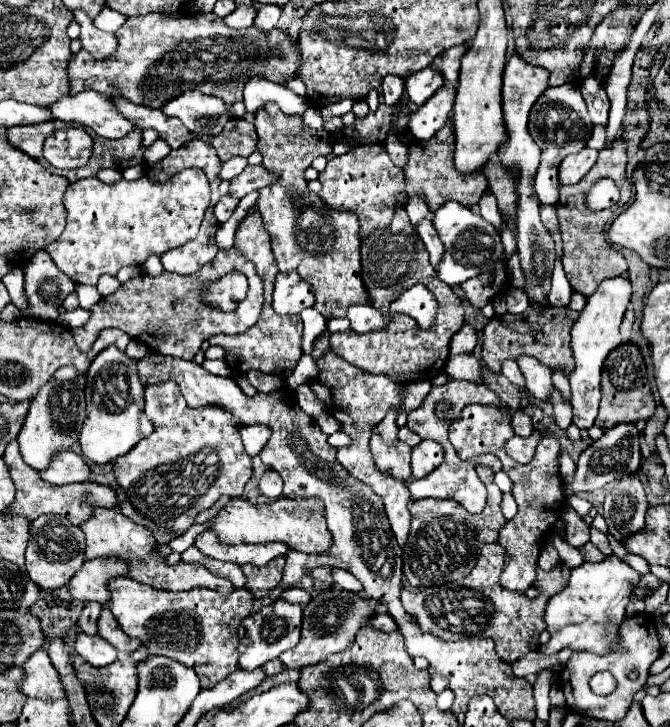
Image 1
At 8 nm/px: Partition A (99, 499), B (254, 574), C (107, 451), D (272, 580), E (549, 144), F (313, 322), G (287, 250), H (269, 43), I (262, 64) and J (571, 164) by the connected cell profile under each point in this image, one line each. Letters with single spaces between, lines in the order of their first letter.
A
B D
C
E
F
G
H I
J

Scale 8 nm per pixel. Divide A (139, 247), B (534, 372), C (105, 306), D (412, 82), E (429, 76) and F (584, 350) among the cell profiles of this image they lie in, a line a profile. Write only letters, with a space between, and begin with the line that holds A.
A
B
C
D E
F

